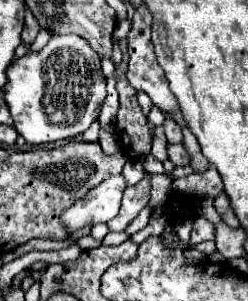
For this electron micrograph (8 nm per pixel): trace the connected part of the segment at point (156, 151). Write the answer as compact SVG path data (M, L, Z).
M156 126L156 128L154 128L154 140L152 140L152 150L150 150L150 154L152 154L156 160L164 162L164 160L168 160L168 150L166 150L166 146L168 146L168 140L166 140L166 136L164 136L164 126Z

